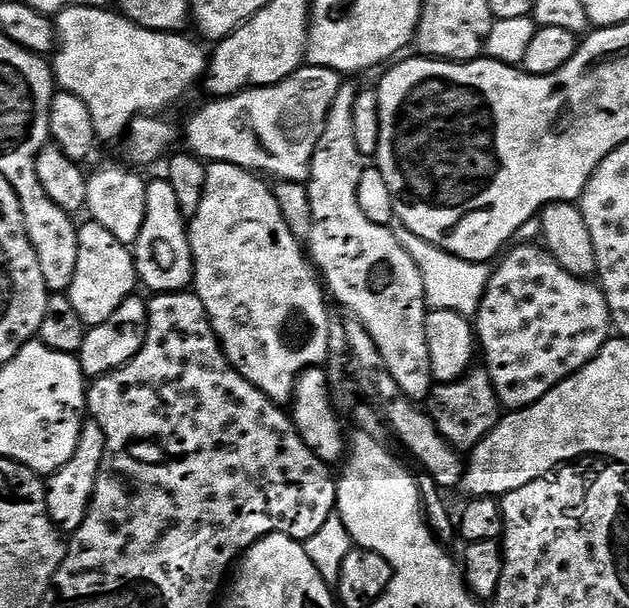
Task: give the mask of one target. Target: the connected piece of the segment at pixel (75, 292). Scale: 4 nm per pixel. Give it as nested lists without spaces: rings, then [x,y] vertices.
[[[87,221],[79,227],[77,237],[77,270],[73,273],[73,285],[65,292],[73,309],[81,316],[88,328],[101,325],[130,295],[136,294],[137,276],[135,274],[135,256],[126,243],[117,241],[109,229],[99,223]]]

